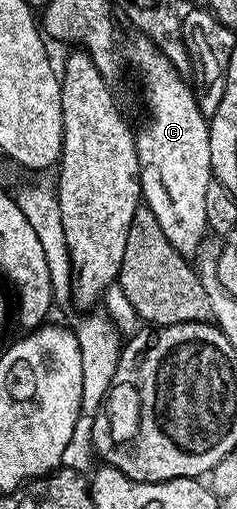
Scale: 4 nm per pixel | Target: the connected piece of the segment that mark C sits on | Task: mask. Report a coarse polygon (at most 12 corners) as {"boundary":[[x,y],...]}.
{"boundary":[[148,38],[131,62],[147,123],[139,192],[183,257],[208,237],[211,132]]}

